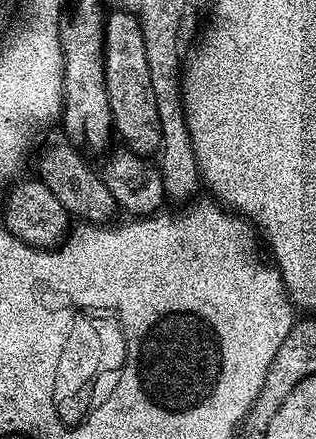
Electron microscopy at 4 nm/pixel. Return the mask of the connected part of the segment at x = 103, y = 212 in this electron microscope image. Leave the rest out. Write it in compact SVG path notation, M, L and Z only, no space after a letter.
M61 133L48 137L45 145L38 150L38 178L61 200L70 216L94 225L110 224L118 212L118 205L112 192L105 185L102 176L85 161L86 156Z

